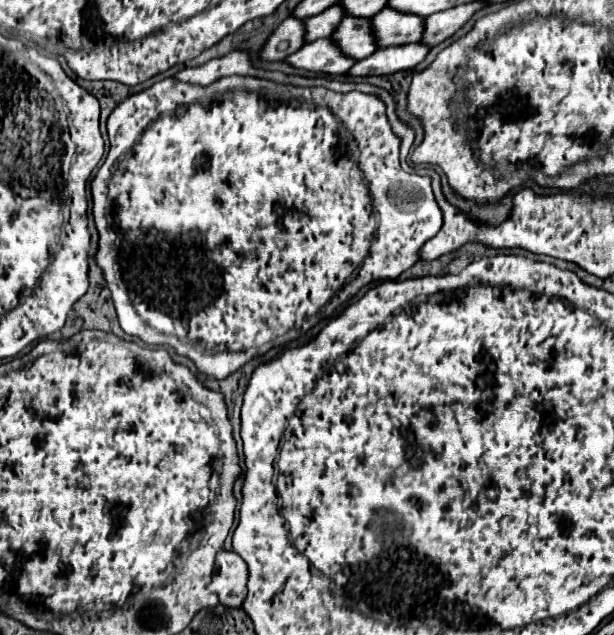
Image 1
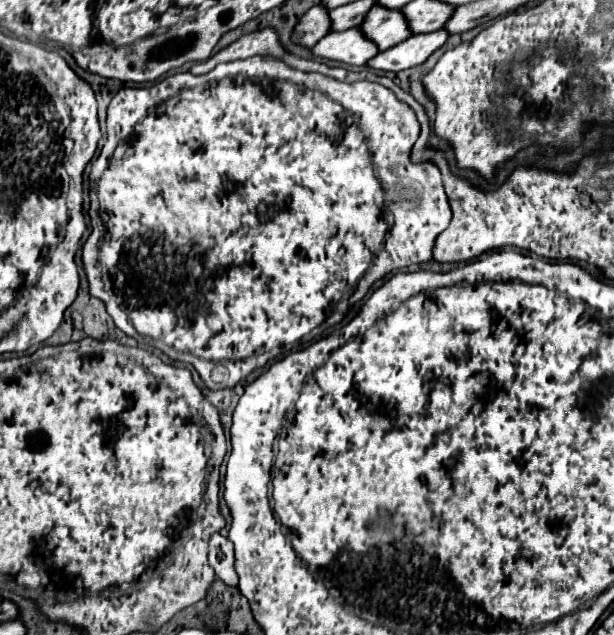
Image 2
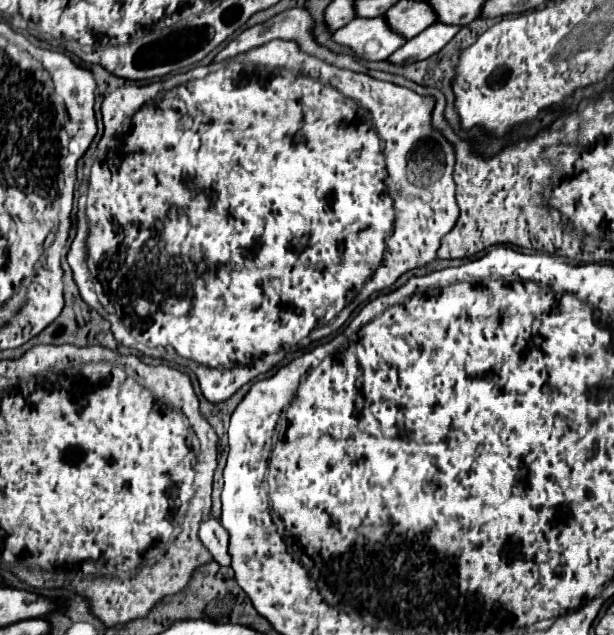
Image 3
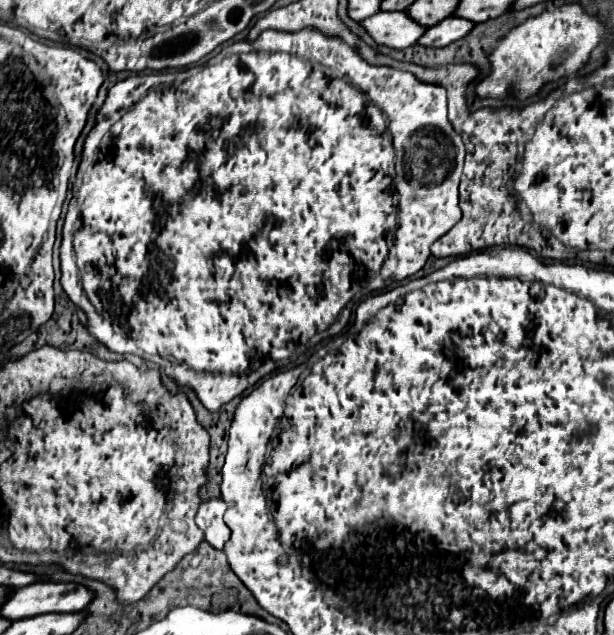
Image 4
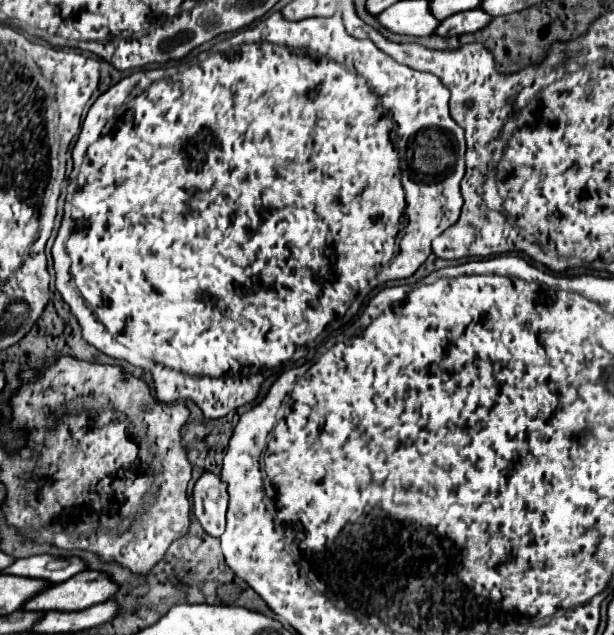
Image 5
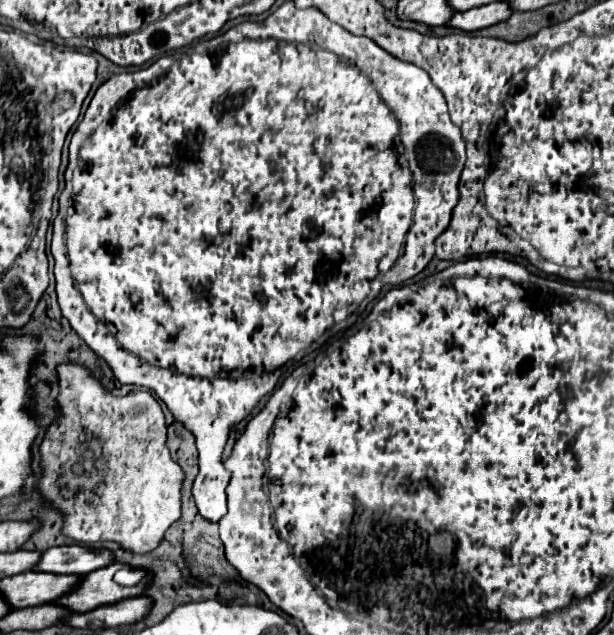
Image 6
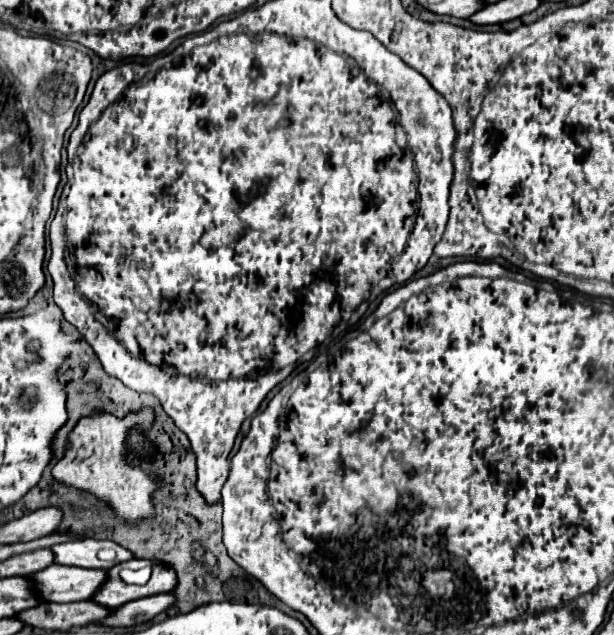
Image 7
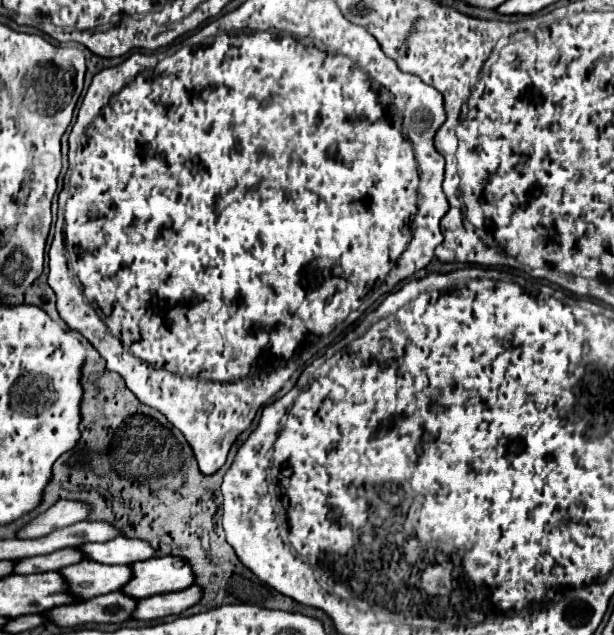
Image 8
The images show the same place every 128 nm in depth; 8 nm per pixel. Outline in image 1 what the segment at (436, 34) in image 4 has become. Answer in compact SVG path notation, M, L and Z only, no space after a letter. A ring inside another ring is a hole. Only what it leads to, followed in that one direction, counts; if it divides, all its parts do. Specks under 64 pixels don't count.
M424 42L416 44L402 44L400 48L382 48L376 50L372 56L358 60L348 74L352 76L382 76L382 74L394 74L400 70L410 70L416 64L420 64L426 54L430 52L430 46Z

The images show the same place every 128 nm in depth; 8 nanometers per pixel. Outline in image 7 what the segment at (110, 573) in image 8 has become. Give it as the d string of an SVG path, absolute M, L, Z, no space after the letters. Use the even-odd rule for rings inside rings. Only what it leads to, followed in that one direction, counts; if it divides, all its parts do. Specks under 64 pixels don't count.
M52 564L32 576L36 592L46 602L80 602L92 598L106 580L104 570Z

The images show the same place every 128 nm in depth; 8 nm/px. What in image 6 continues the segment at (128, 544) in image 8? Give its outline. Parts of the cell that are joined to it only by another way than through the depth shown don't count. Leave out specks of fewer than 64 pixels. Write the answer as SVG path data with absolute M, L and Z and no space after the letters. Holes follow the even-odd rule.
M72 544L72 546L54 546L54 548L46 550L34 570L86 576L88 572L110 566L112 562L114 560L112 560L110 550L100 550L99 552L86 548L86 546L80 546L80 544Z

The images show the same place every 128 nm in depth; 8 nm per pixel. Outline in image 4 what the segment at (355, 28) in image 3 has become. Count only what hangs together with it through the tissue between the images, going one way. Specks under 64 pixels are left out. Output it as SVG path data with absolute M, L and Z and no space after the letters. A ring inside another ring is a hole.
M376 12L374 16L362 20L364 28L372 34L376 44L386 44L392 48L408 48L420 40L428 30L416 24L406 12Z

